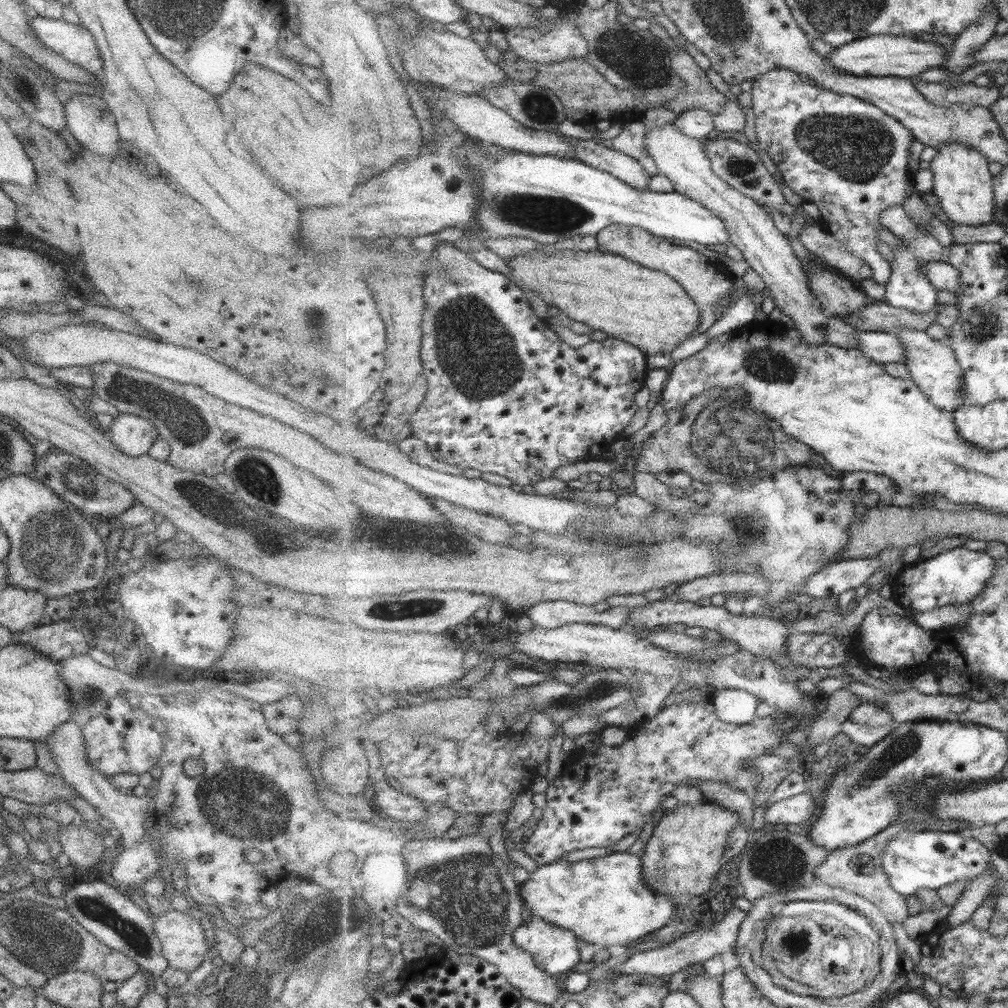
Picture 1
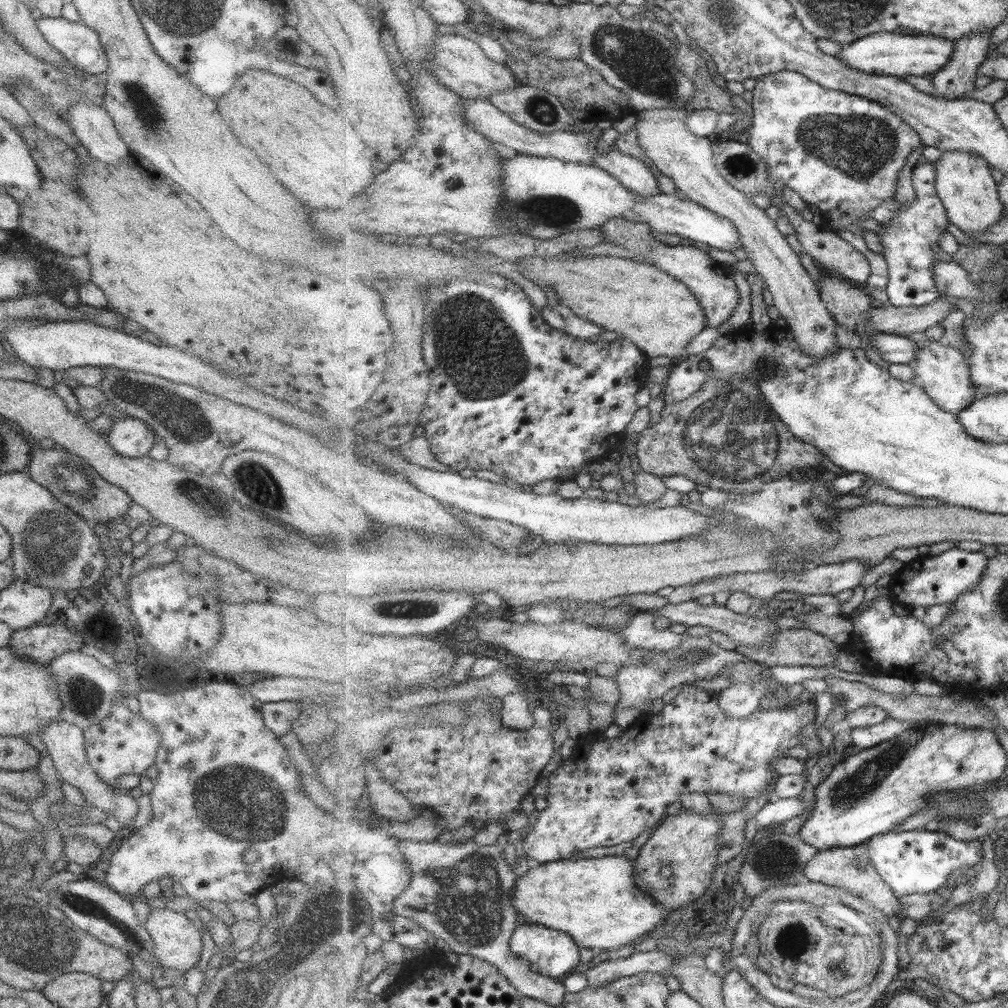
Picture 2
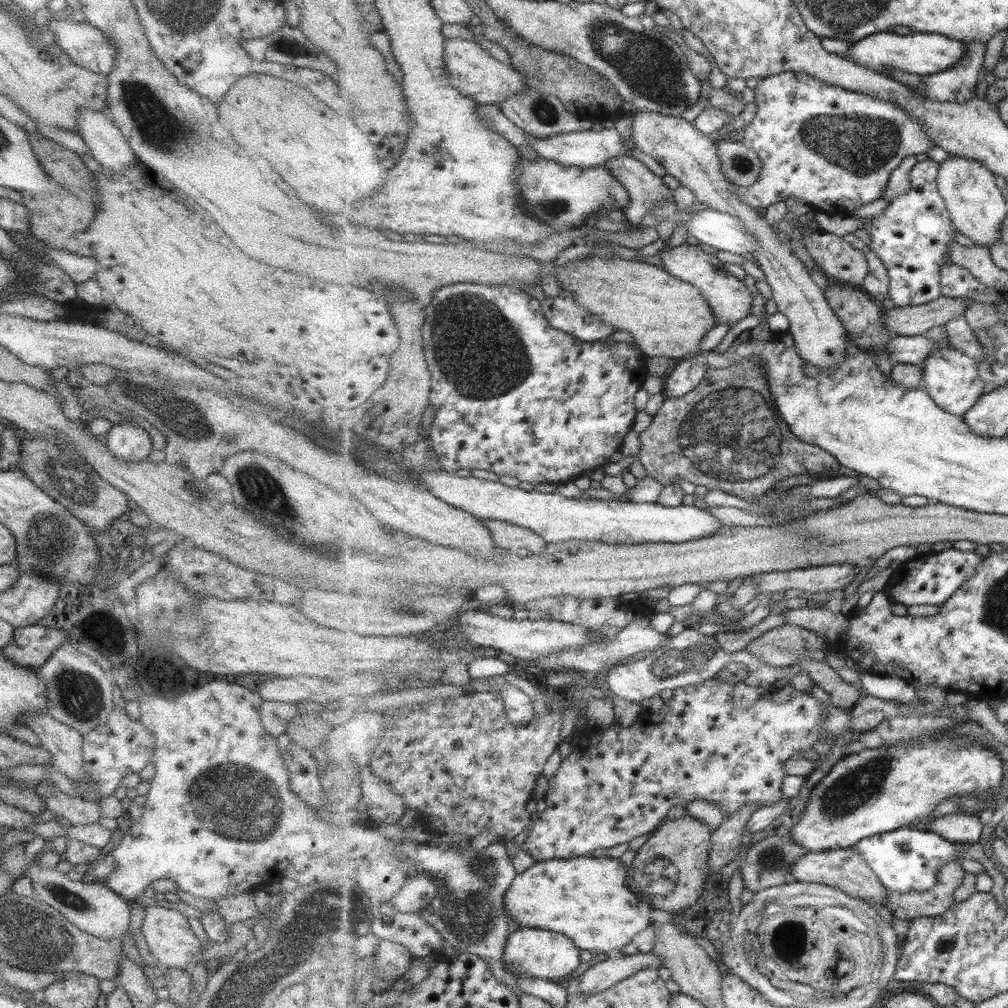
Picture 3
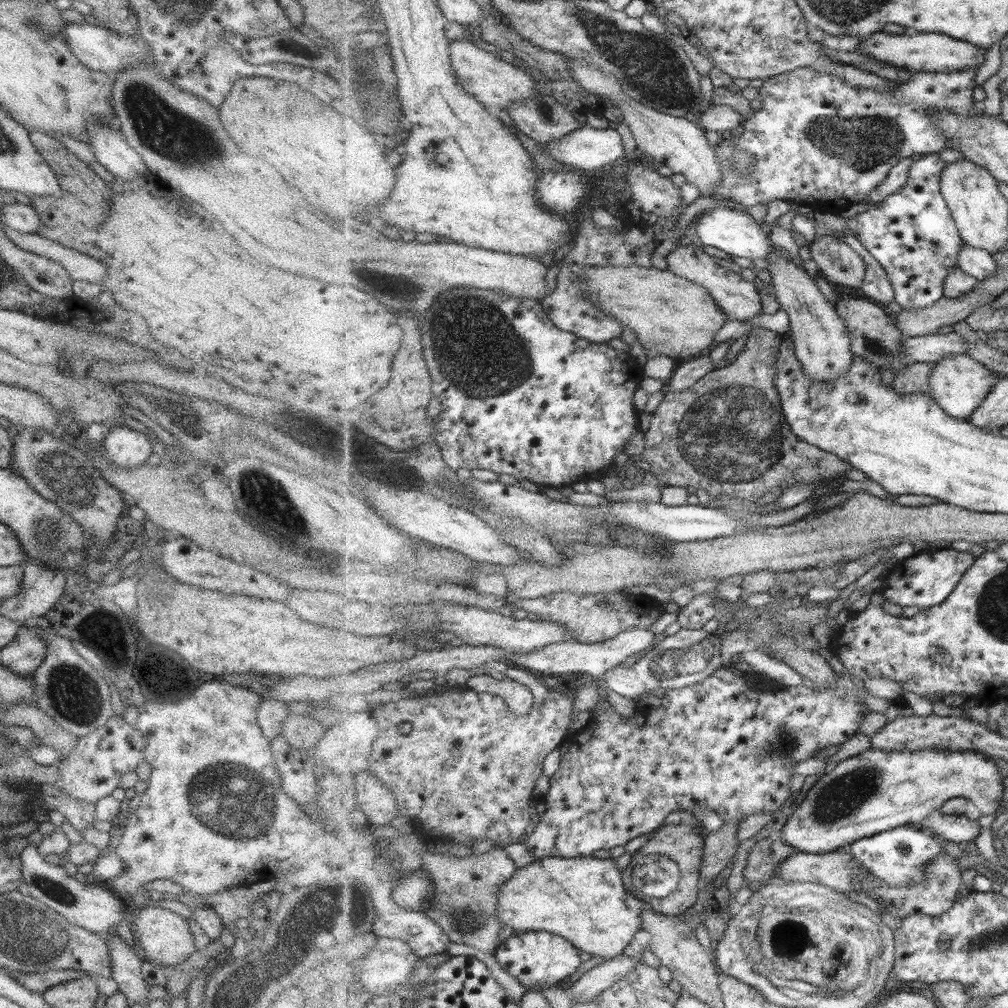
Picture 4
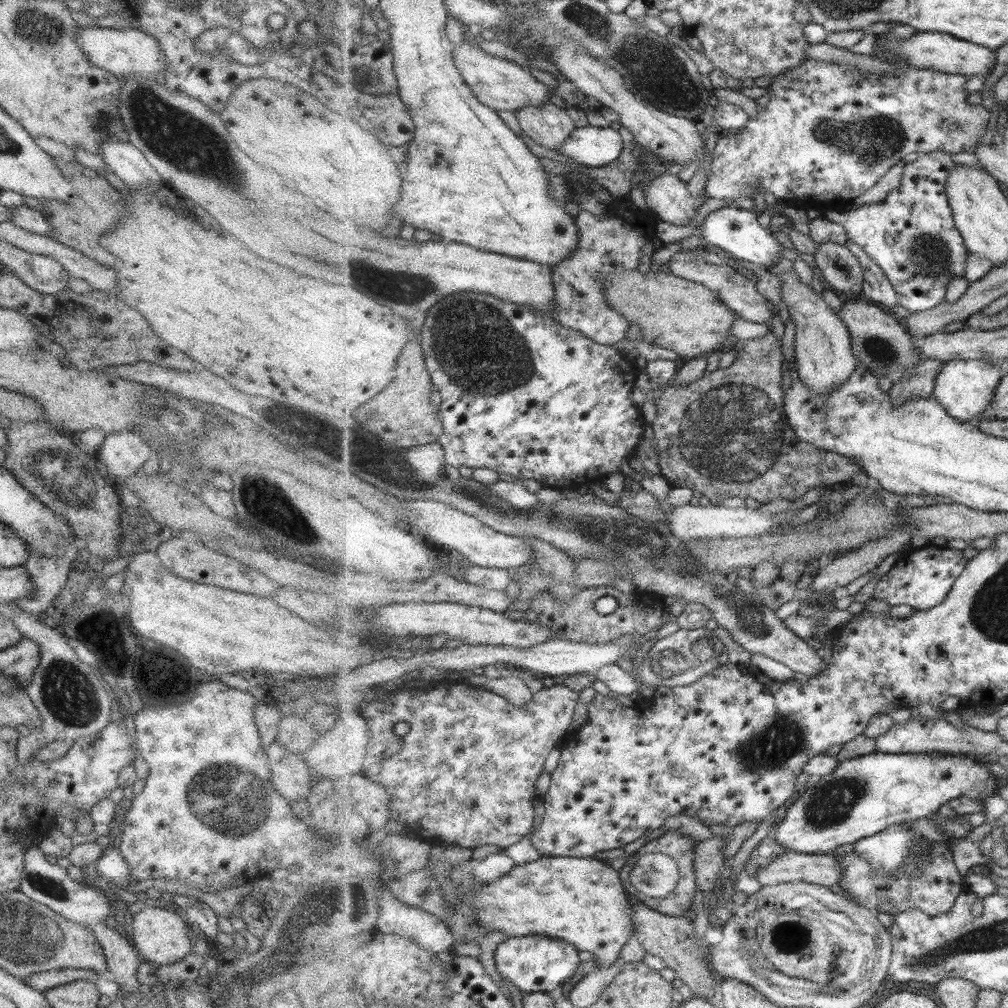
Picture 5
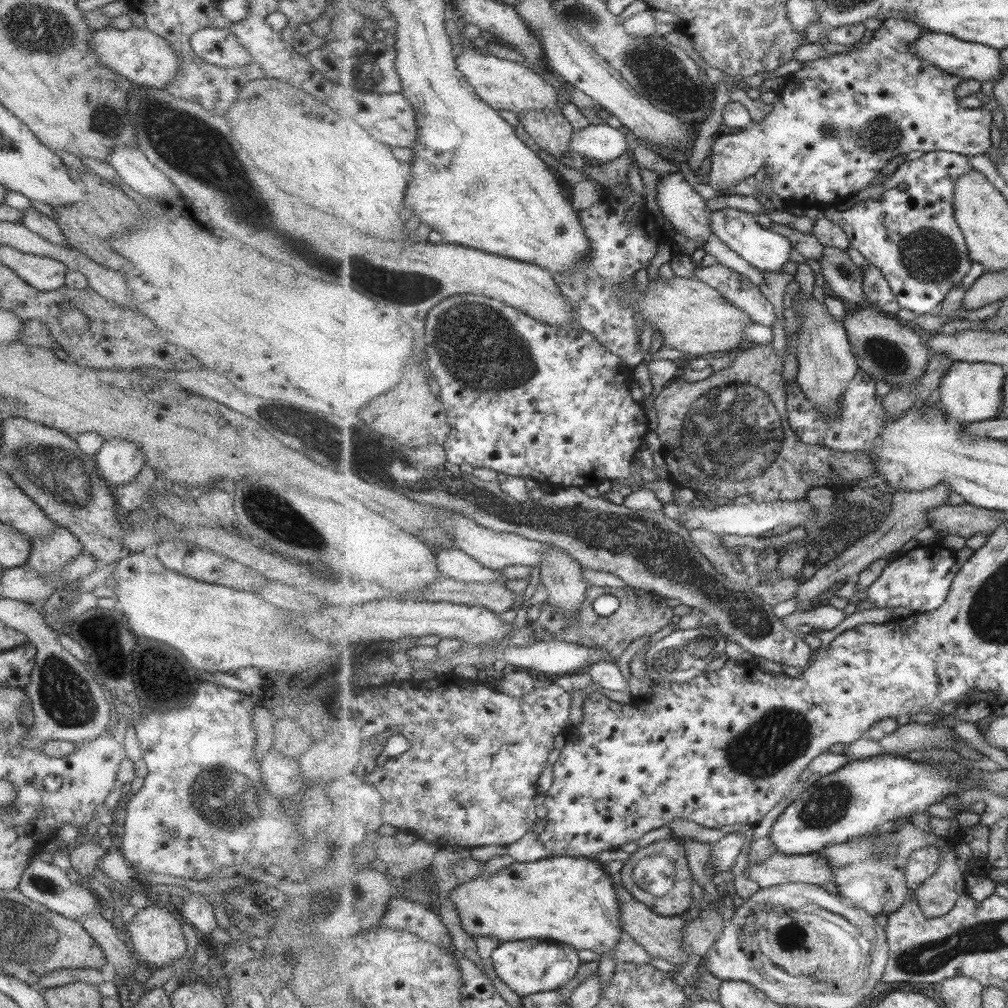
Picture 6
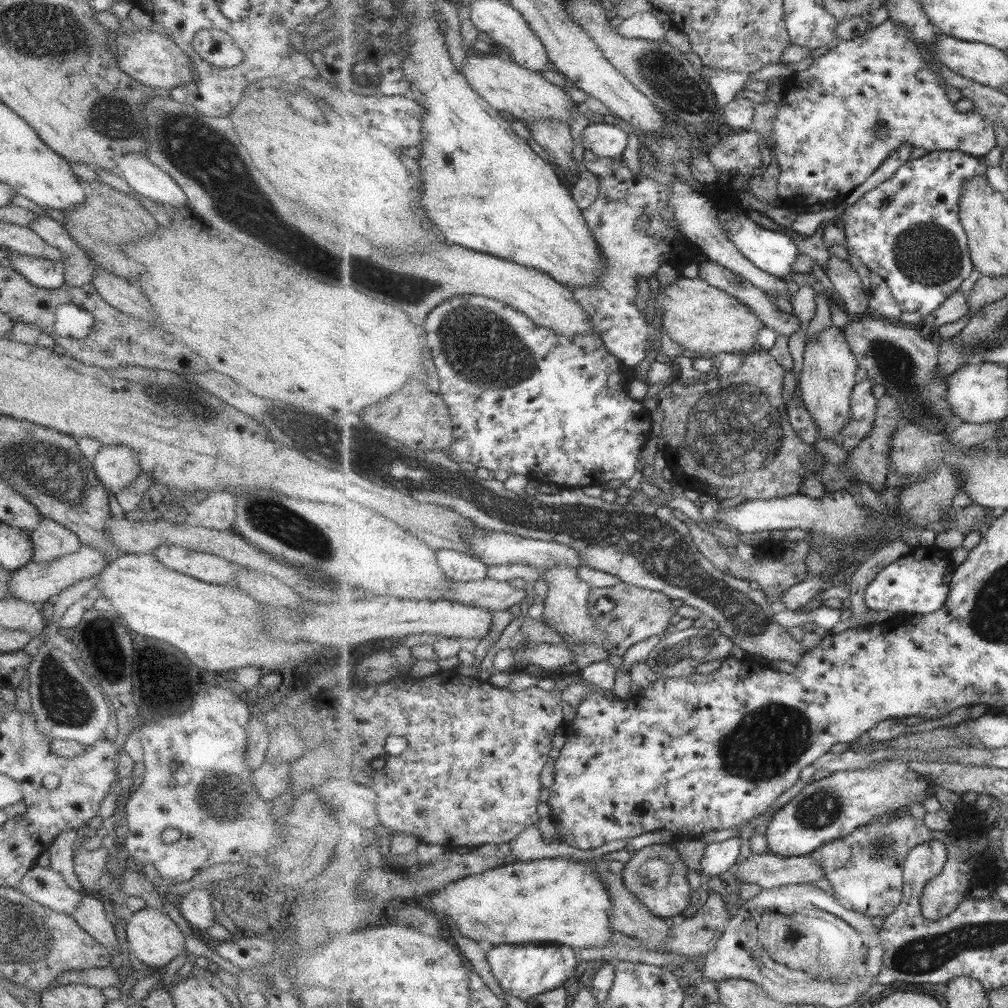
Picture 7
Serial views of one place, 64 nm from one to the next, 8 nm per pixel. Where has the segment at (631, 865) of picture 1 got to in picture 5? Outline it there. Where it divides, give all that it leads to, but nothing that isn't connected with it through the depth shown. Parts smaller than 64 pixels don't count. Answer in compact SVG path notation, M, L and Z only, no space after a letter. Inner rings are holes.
M542 856L536 862L517 865L505 877L483 887L475 887L469 893L471 908L475 910L475 920L481 928L505 934L507 938L525 938L527 936L549 936L561 938L572 943L577 950L589 952L599 961L600 966L615 964L621 956L621 950L634 936L633 903L636 900L623 888L620 872L613 870L610 861L603 859L577 858L566 856Z

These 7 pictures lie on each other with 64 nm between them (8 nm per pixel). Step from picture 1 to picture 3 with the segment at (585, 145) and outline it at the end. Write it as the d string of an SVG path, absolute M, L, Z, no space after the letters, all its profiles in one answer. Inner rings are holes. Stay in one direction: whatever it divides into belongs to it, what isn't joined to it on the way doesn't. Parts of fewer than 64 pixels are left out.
M620 154L606 160L605 166L623 184L631 197L631 205L625 210L629 222L638 225L642 218L659 201L674 201L673 191L637 158Z

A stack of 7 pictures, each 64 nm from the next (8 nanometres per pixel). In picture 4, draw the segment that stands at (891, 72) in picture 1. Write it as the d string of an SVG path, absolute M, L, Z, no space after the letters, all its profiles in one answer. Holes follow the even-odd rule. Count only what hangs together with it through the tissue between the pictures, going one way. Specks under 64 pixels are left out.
M906 31L902 35L893 33L873 33L866 41L860 45L861 55L875 59L883 64L890 64L908 71L945 73L949 71L965 71L973 67L975 70L984 63L987 50L981 49L972 43L964 42L960 39L951 39L951 36L941 33L913 33Z

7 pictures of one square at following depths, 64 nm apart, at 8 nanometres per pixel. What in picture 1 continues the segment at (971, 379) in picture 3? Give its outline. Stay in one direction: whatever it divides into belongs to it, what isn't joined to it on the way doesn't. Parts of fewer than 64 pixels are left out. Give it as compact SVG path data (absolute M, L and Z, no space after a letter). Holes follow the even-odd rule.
M905 327L897 332L905 351L907 368L910 378L917 384L921 393L929 397L933 405L943 411L954 413L959 406L963 405L963 369L957 362L955 351L944 340L934 340L922 330Z

